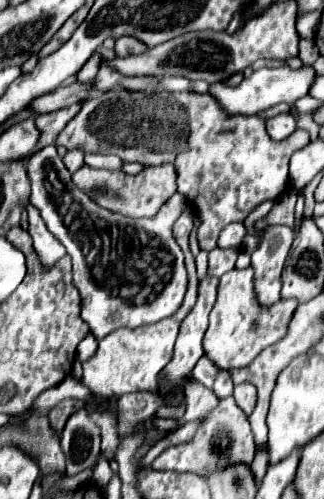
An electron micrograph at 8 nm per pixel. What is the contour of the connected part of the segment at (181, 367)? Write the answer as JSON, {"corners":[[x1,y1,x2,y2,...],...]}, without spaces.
{"corners":[[200,252,196,256,196,268,198,268,198,278,200,278,200,286,198,286,198,300,196,306,190,310,190,314,186,316,186,320,180,324,180,332,178,332,178,340,176,340,176,348,174,348,174,356,170,360,170,364,164,368,164,374,168,380,176,382,176,384,184,384,184,378,190,376,194,364,200,360,200,356,204,354,202,348,202,338,204,332,208,328,208,314,214,306,216,300,216,288,218,288,218,280,214,280,214,276,206,276,206,264,208,264,208,252]]}

